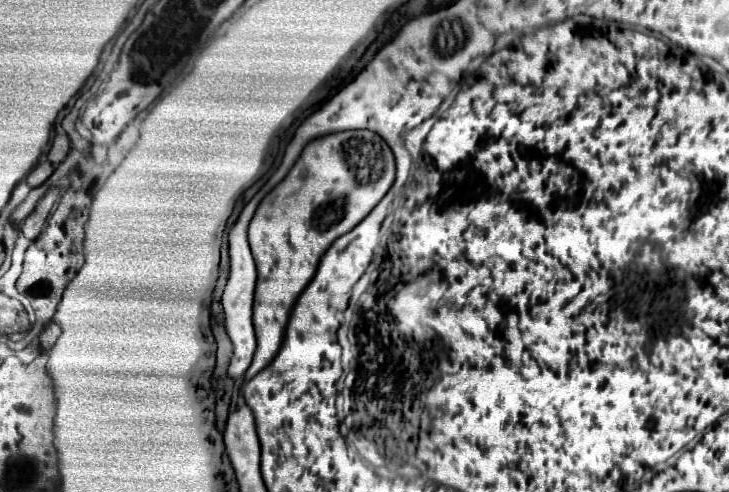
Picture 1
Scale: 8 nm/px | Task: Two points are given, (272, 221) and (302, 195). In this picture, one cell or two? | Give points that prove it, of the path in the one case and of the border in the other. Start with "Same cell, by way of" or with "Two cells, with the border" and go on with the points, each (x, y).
Same cell, by way of (290, 213)

